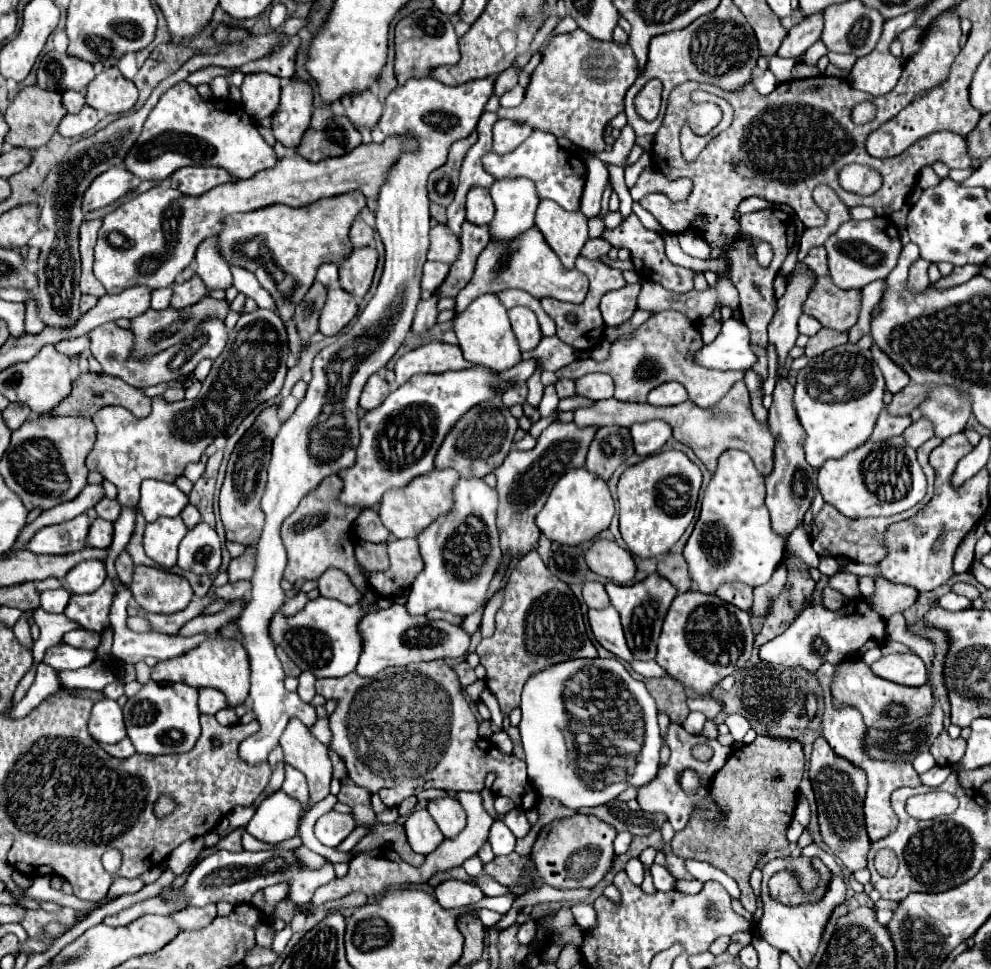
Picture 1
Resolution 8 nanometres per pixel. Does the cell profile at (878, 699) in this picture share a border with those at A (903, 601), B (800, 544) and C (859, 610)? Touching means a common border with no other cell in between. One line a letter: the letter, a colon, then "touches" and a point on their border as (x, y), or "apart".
A: apart
B: apart
C: touches (848, 658)

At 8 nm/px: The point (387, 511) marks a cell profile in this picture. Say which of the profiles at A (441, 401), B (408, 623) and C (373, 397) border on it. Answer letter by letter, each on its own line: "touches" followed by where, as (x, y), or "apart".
A: touches (403, 485)
B: apart
C: apart

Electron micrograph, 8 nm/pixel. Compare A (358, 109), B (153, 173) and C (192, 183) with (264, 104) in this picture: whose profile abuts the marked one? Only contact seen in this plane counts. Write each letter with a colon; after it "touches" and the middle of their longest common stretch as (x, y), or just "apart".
A: apart
B: touches (247, 112)
C: apart

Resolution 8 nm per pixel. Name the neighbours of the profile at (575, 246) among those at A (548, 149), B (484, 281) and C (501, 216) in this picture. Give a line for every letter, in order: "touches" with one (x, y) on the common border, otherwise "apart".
A: touches (559, 204)
B: touches (552, 250)
C: touches (535, 212)

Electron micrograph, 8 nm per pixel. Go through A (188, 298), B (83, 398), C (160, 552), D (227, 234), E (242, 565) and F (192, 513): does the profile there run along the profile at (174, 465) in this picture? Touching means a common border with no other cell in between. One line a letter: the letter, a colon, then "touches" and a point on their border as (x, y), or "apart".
A: apart
B: touches (127, 410)
C: apart
D: touches (280, 316)
E: apart
F: apart

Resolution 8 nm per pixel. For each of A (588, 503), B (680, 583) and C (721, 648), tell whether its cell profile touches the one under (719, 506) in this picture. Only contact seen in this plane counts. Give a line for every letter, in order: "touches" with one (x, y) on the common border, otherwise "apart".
A: apart
B: touches (688, 570)
C: touches (703, 592)

